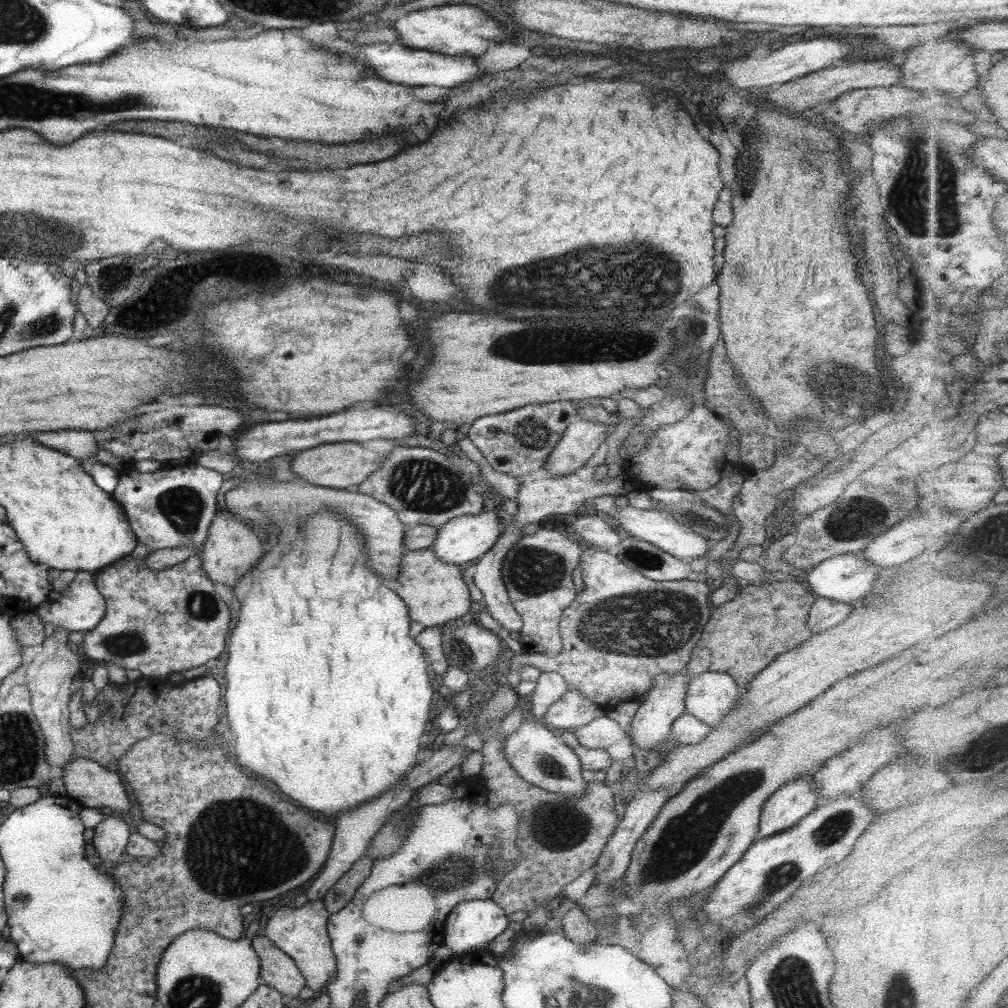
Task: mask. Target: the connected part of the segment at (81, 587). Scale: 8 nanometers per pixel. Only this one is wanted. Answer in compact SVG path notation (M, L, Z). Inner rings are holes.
M76 571L67 588L59 592L58 600L47 600L37 605L33 613L43 624L53 624L67 630L67 632L88 631L97 626L97 622L105 615L106 609L105 601L95 588L91 577L93 577L93 574L89 572Z

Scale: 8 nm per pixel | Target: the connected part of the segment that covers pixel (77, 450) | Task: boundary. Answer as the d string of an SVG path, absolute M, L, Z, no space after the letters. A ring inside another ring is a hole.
M55 430L55 432L33 432L29 434L45 448L53 448L61 454L82 460L95 456L97 444L89 432L73 432L73 430Z

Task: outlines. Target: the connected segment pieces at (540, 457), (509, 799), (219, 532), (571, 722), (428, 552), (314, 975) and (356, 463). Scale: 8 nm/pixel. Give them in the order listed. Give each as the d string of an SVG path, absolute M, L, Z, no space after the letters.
M576 402L528 404L507 411L505 414L477 418L468 429L466 437L481 452L492 470L519 478L542 469L546 458L563 436L567 425L579 419Z
M514 695L517 702L515 708L500 720L497 731L480 746L482 766L479 774L484 781L487 804L490 808L513 805L518 819L516 846L521 856L517 856L517 862L509 873L496 876L498 880L495 889L489 896L506 915L517 910L529 911L533 906L546 904L561 893L562 886L595 864L618 824L615 802L611 790L605 784L587 782L583 794L565 798L525 782L511 768L501 752L501 738L509 732L515 732L523 722L526 709L521 709L518 701L524 697Z
M222 509L210 522L207 539L202 544L199 554L201 570L205 571L211 582L219 582L234 590L235 582L245 574L251 574L256 564L261 561L264 548L263 541L257 538L259 534L259 530L255 527Z
M568 690L559 700L547 707L542 720L551 729L570 731L603 715L606 715L606 709L585 698L581 691Z
M430 547L401 552L401 560L397 564L398 588L394 592L406 605L409 622L417 622L424 628L439 628L467 619L466 613L471 609L471 602L461 575L457 565L437 559Z
M313 900L299 908L283 908L277 910L272 917L268 918L265 930L267 937L273 945L287 954L295 963L299 973L305 979L304 986L313 991L319 991L326 986L329 976L336 972L336 958L330 948L330 940L326 929L329 912L323 908L322 900Z
M345 441L317 445L294 453L289 471L309 485L341 490L365 480L369 473L381 468L382 461L385 461L385 453L372 452L359 443Z

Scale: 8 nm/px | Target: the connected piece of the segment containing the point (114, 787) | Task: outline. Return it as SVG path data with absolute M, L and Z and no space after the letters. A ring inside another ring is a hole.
M72 756L71 760L60 769L60 776L66 790L66 795L81 807L101 809L117 813L127 813L130 809L129 800L123 785L119 782L117 772L109 772L101 765L85 758L85 756Z

